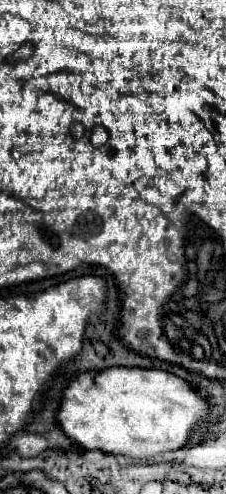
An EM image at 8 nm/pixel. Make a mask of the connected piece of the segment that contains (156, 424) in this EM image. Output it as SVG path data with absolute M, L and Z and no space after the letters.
M109 367L103 371L81 371L69 379L61 393L55 423L83 449L147 459L185 447L191 427L207 413L207 399L173 373L141 367Z

